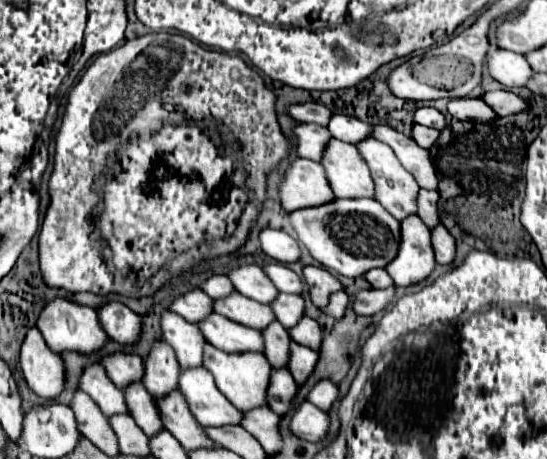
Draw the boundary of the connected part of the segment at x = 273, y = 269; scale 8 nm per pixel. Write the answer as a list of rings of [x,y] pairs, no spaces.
[[[269,261],[261,269],[273,281],[273,285],[283,293],[301,293],[305,289],[305,283],[303,283],[301,275],[293,273],[289,267],[285,267],[279,261]]]

